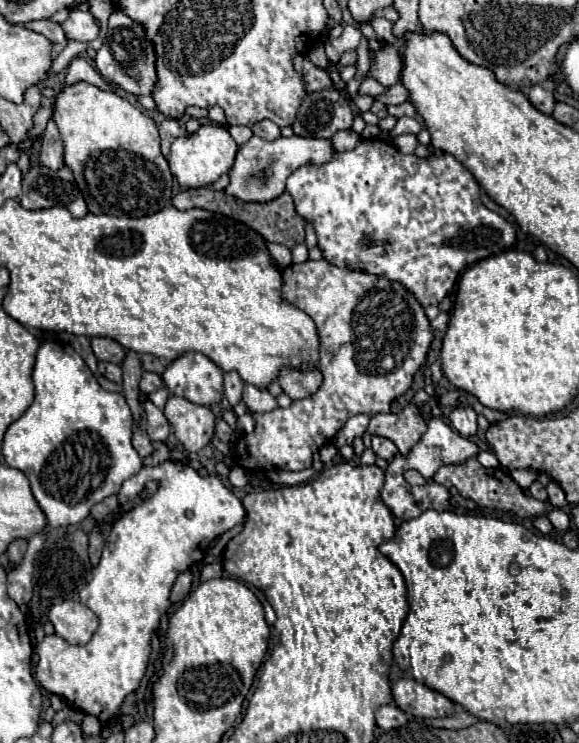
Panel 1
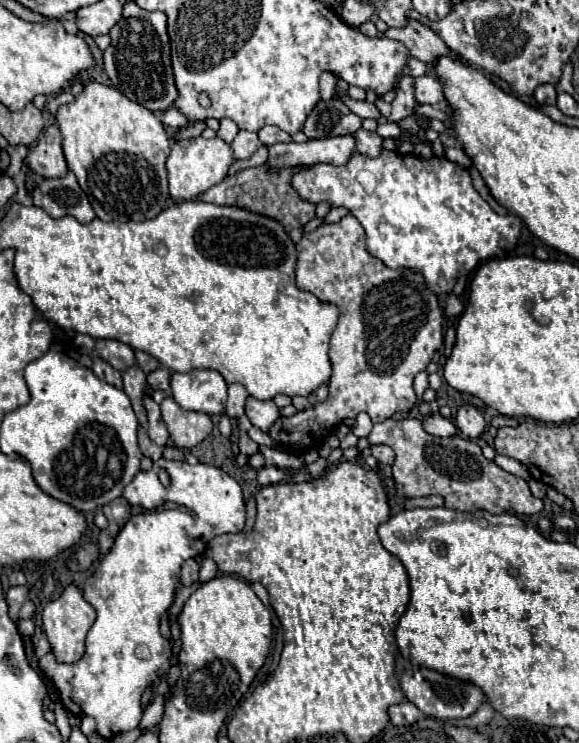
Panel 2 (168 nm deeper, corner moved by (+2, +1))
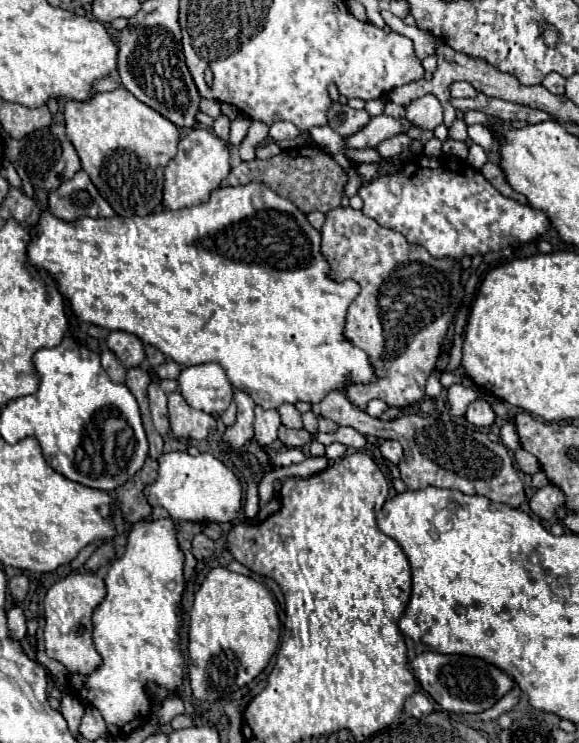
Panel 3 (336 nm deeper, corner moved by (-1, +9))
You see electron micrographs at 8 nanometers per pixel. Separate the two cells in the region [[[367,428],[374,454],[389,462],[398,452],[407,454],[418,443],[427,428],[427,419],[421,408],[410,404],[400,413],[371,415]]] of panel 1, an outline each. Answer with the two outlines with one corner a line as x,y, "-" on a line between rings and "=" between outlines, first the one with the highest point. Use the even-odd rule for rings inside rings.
415,404
406,405
400,413
377,413
371,415
367,427
371,436
379,435
393,441
401,454
407,454
412,446
422,438
426,428
427,419
421,408
=
379,435
371,436
371,448
376,456
388,462
399,452
398,447
396,447
393,441

